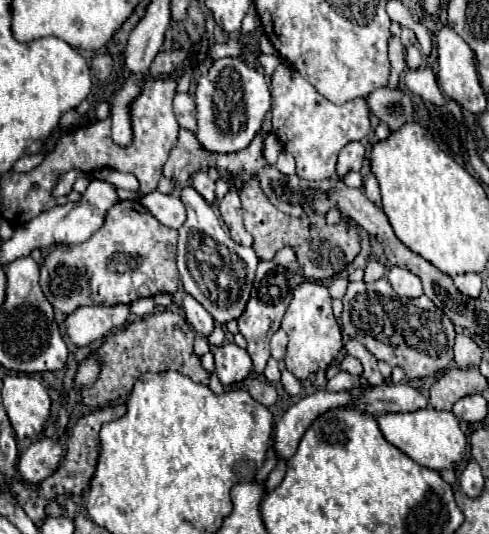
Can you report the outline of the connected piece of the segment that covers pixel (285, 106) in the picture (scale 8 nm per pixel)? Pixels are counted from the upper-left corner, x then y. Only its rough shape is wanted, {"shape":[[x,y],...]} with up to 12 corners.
{"shape":[[294,67],[272,75],[272,131],[296,173],[330,179],[370,127],[366,99],[334,105]]}

